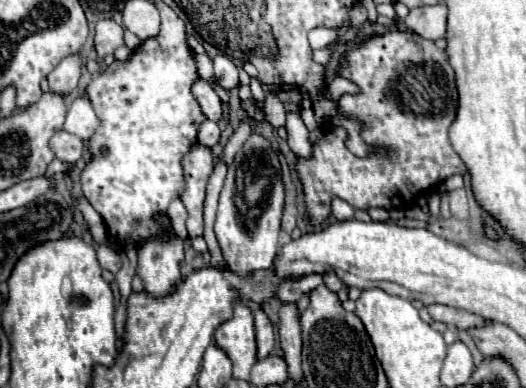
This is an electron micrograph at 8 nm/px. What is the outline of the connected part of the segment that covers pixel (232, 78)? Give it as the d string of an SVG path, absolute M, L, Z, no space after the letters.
M218 54L214 58L214 74L216 74L216 80L222 88L232 90L238 86L238 68L228 56Z

